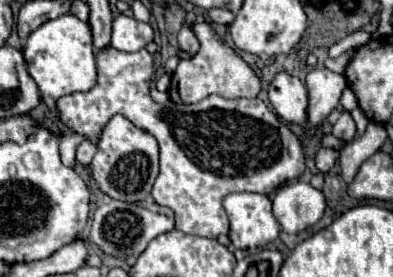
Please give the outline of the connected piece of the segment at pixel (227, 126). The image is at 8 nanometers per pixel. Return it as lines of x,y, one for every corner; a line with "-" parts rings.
111,46
97,50
97,84
89,92
67,94
57,100
57,110
61,112
61,122
75,134
85,136
91,144
97,144
103,126
111,116
123,114
129,122
145,132
153,134
161,150
161,172
153,184
153,200
159,206
167,206
175,214
175,228
185,234
195,234
203,238
217,238
229,232
229,220
223,210
223,198
233,192
257,192
271,194
281,184
299,178
305,170
303,146
291,130
279,122
277,114
261,98
237,98
227,100
221,96
207,96
195,104
157,104
149,96
149,82
155,72
153,56
143,48
137,52
119,52

